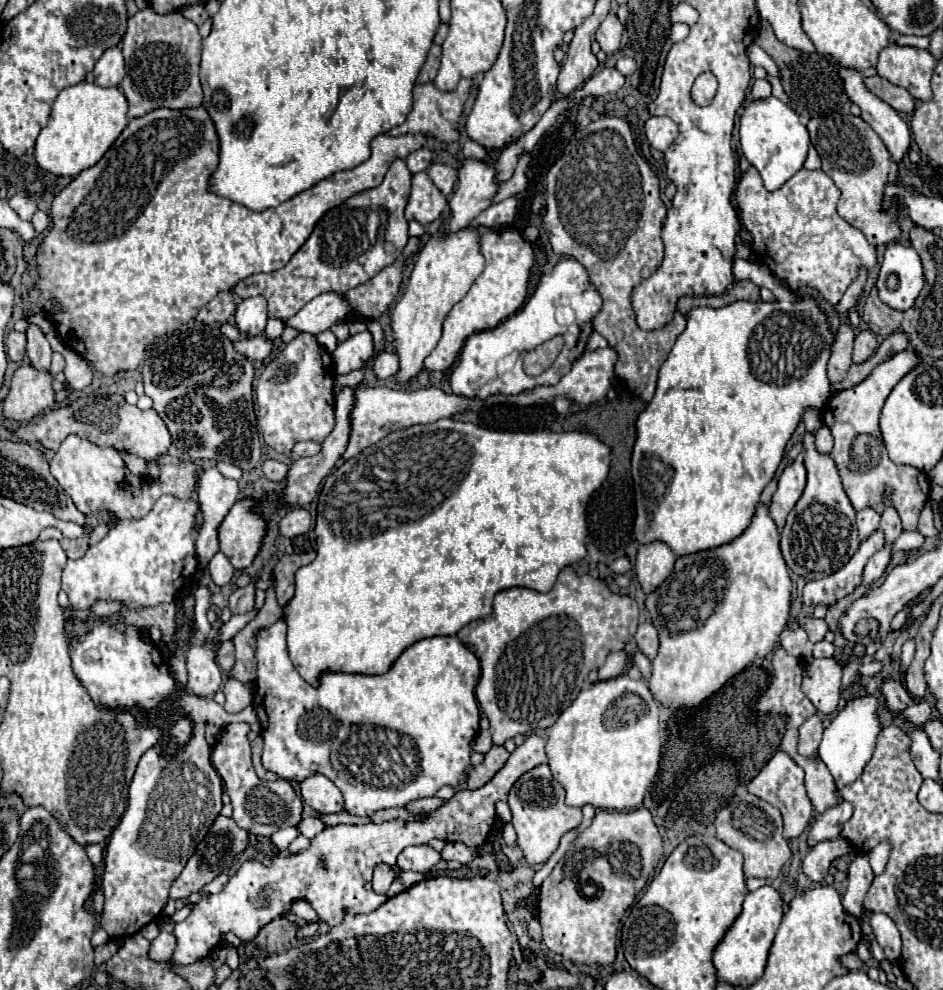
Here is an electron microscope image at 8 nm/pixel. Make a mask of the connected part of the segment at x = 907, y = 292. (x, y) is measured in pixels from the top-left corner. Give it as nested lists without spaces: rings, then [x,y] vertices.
[[[890,244],[884,252],[876,282],[880,300],[890,308],[904,312],[914,306],[922,284],[922,264],[916,250],[904,244]]]

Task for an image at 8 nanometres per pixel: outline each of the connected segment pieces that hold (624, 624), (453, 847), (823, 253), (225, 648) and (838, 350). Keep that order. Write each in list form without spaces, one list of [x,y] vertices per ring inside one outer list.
[[[564,568],[554,588],[546,594],[528,588],[508,588],[496,594],[494,610],[482,620],[464,626],[456,636],[462,644],[472,648],[480,660],[482,676],[476,686],[476,698],[490,722],[492,742],[502,746],[508,738],[524,734],[526,730],[550,728],[560,712],[578,696],[590,670],[604,664],[608,652],[622,650],[626,640],[634,636],[638,626],[638,606],[630,596],[618,596],[600,580],[588,574],[578,576],[572,568]]]
[[[456,842],[456,844],[446,844],[444,846],[444,850],[442,850],[442,858],[448,862],[448,860],[458,860],[458,862],[462,862],[462,864],[468,864],[472,858],[474,858],[474,852],[466,846],[466,844],[460,844],[460,842]]]
[[[754,166],[742,172],[736,186],[736,206],[746,230],[752,234],[756,262],[766,264],[792,292],[812,294],[836,304],[858,278],[860,268],[876,266],[876,250],[864,234],[836,212],[840,190],[822,170],[800,168],[778,190],[768,192]]]
[[[224,642],[224,644],[222,644],[222,648],[220,648],[218,656],[216,656],[216,662],[218,662],[226,672],[230,672],[230,670],[234,668],[236,656],[234,656],[234,646],[232,646],[232,642]]]
[[[840,324],[836,330],[836,338],[832,344],[832,352],[830,352],[830,360],[828,360],[828,378],[832,382],[840,382],[850,364],[852,364],[852,342],[854,342],[854,330],[850,324]]]

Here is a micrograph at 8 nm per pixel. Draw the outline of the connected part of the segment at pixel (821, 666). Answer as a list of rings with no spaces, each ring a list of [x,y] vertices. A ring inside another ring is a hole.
[[[834,658],[806,660],[802,690],[818,708],[818,712],[826,716],[836,712],[840,700],[840,678],[842,678],[842,664],[838,664]]]

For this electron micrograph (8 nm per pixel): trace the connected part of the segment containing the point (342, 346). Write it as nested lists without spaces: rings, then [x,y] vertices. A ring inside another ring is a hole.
[[[368,330],[354,334],[348,340],[338,342],[338,348],[332,352],[334,368],[338,374],[358,370],[372,358],[372,354],[374,354],[372,334]]]

